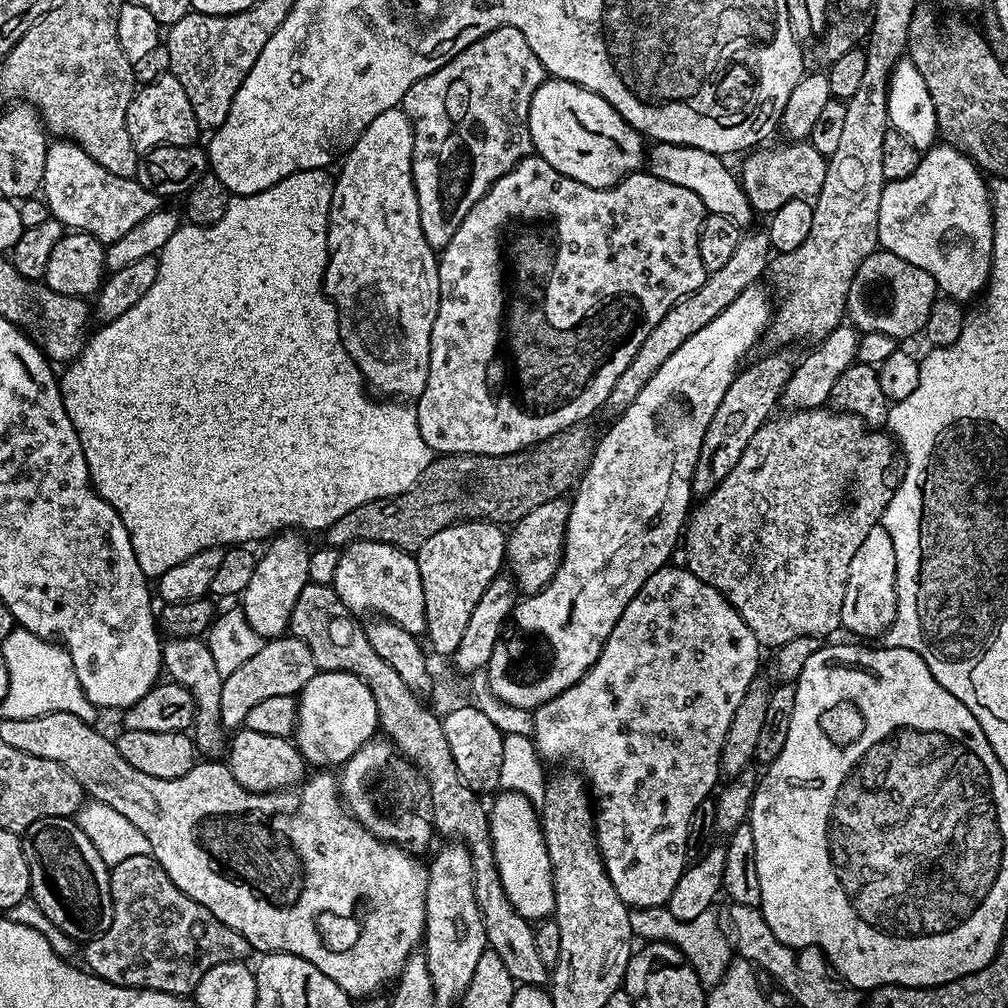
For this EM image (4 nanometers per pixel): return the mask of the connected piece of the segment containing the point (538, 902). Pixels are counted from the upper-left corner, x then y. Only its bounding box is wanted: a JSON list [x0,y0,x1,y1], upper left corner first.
[488,791,555,922]

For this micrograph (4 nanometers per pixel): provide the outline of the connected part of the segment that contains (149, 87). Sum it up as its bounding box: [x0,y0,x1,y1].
[126,74,198,154]

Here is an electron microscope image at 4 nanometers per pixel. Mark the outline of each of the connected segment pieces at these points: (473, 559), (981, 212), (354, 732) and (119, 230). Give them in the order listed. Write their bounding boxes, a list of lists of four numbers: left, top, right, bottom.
[[415,520,506,658],[878,142,992,302],[294,671,378,770],[42,138,162,242]]

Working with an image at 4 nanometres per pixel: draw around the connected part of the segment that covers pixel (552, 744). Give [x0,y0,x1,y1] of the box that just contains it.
[531,567,762,909]

